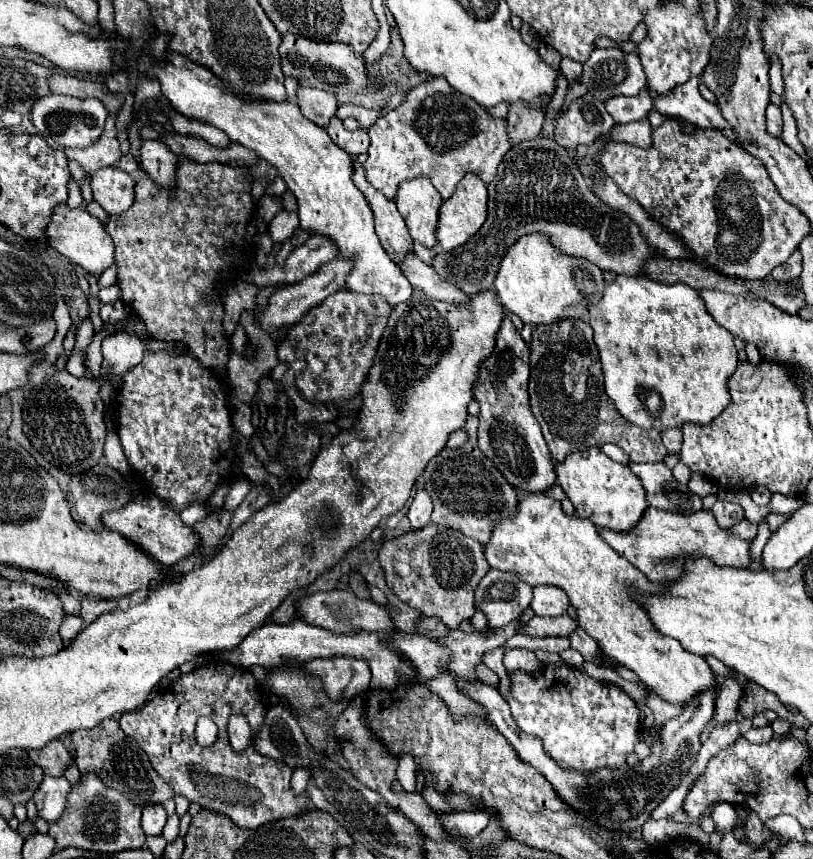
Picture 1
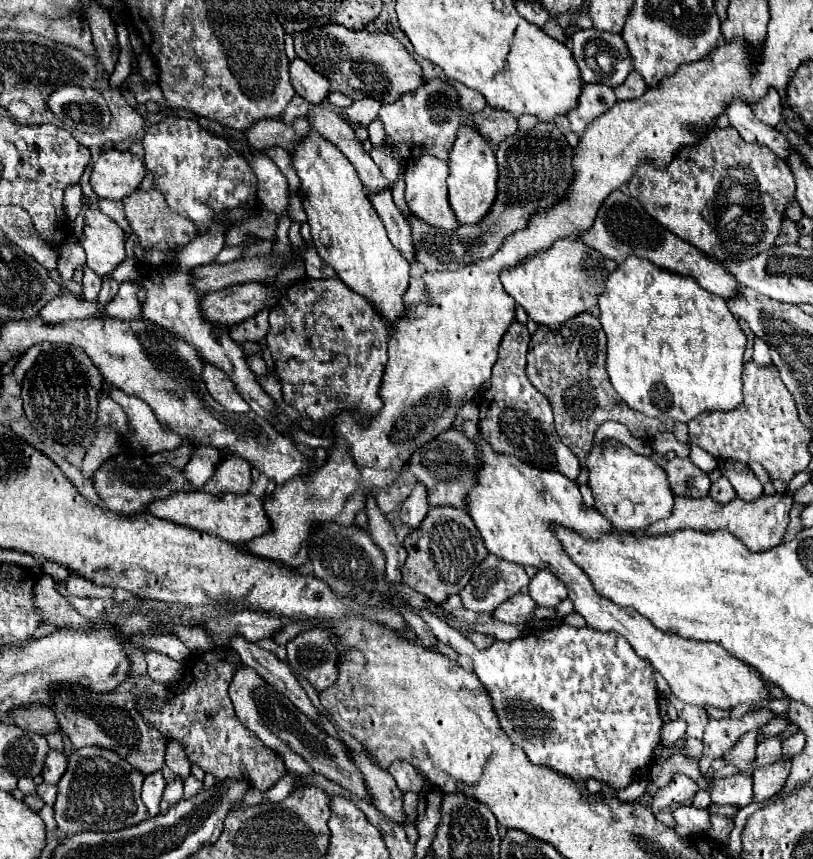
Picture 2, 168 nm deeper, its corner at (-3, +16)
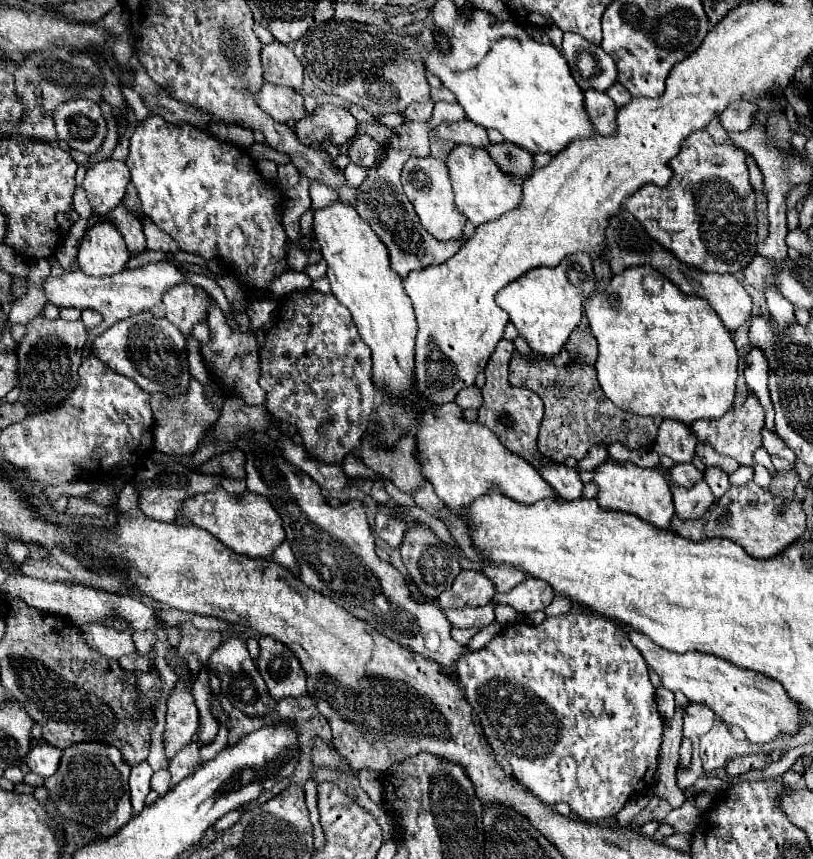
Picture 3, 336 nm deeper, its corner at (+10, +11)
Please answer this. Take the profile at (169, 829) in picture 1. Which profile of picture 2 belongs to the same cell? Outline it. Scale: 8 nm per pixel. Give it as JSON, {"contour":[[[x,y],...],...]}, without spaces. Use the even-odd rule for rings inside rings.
{"contour":[[[176,776],[174,780],[170,780],[170,782],[166,784],[164,798],[166,798],[166,802],[172,806],[172,804],[176,804],[176,800],[182,800],[182,796],[184,796],[184,792],[182,792],[182,778]]]}

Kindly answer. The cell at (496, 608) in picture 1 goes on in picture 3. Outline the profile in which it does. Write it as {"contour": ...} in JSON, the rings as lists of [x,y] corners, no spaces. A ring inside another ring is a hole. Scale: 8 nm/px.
{"contour":[[[463,569],[455,577],[451,589],[443,591],[437,601],[443,611],[463,609],[463,607],[481,607],[481,605],[487,605],[495,593],[497,593],[495,583],[487,575],[471,569]]]}

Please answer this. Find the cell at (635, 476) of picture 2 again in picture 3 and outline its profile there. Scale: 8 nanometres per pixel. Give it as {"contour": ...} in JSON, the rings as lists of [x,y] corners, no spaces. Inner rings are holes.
{"contour":[[[607,457],[605,463],[601,463],[595,469],[593,483],[597,483],[597,487],[599,487],[599,493],[595,499],[601,509],[631,513],[631,515],[641,517],[643,521],[655,525],[657,529],[669,529],[669,521],[675,515],[675,507],[671,501],[669,485],[657,469],[641,469],[633,463],[619,463],[619,461]]]}

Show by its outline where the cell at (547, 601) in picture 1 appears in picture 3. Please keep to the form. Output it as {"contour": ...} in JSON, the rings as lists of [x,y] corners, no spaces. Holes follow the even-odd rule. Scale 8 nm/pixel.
{"contour":[[[527,577],[521,581],[517,587],[513,587],[509,593],[497,593],[495,601],[503,605],[511,605],[517,613],[535,613],[535,611],[545,611],[549,603],[553,601],[551,589],[543,585],[543,581],[535,581],[535,577]]]}

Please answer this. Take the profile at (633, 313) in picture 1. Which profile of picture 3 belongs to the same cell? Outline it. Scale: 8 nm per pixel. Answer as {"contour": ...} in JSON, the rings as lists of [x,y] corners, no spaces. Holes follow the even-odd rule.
{"contour":[[[633,267],[617,273],[603,291],[593,293],[585,303],[585,315],[599,343],[597,381],[613,405],[635,415],[659,415],[685,425],[697,419],[723,417],[731,409],[737,381],[737,349],[707,299],[685,295],[651,267]],[[645,277],[655,277],[659,291],[649,291],[643,283]]]}

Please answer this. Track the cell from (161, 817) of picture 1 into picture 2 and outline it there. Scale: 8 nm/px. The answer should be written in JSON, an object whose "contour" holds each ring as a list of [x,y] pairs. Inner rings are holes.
{"contour":[[[150,772],[144,776],[142,800],[144,800],[150,816],[156,816],[160,812],[160,800],[162,800],[164,786],[166,786],[166,780],[164,780],[162,772]]]}

